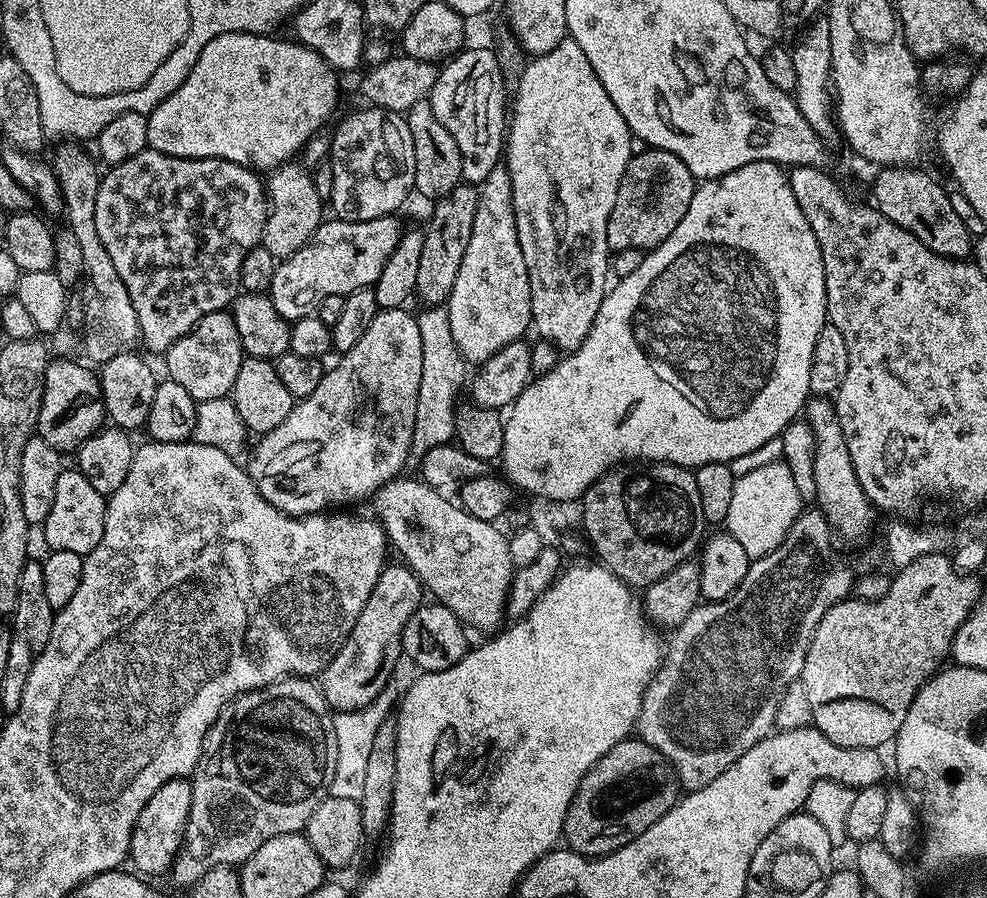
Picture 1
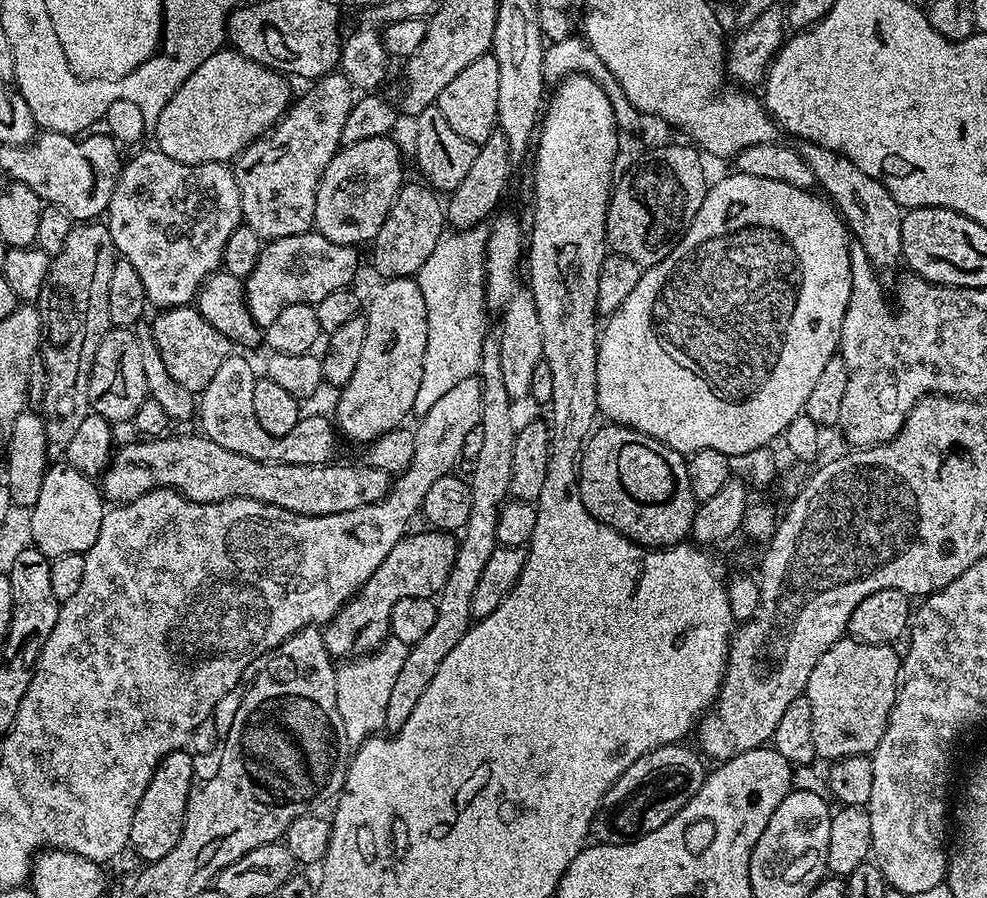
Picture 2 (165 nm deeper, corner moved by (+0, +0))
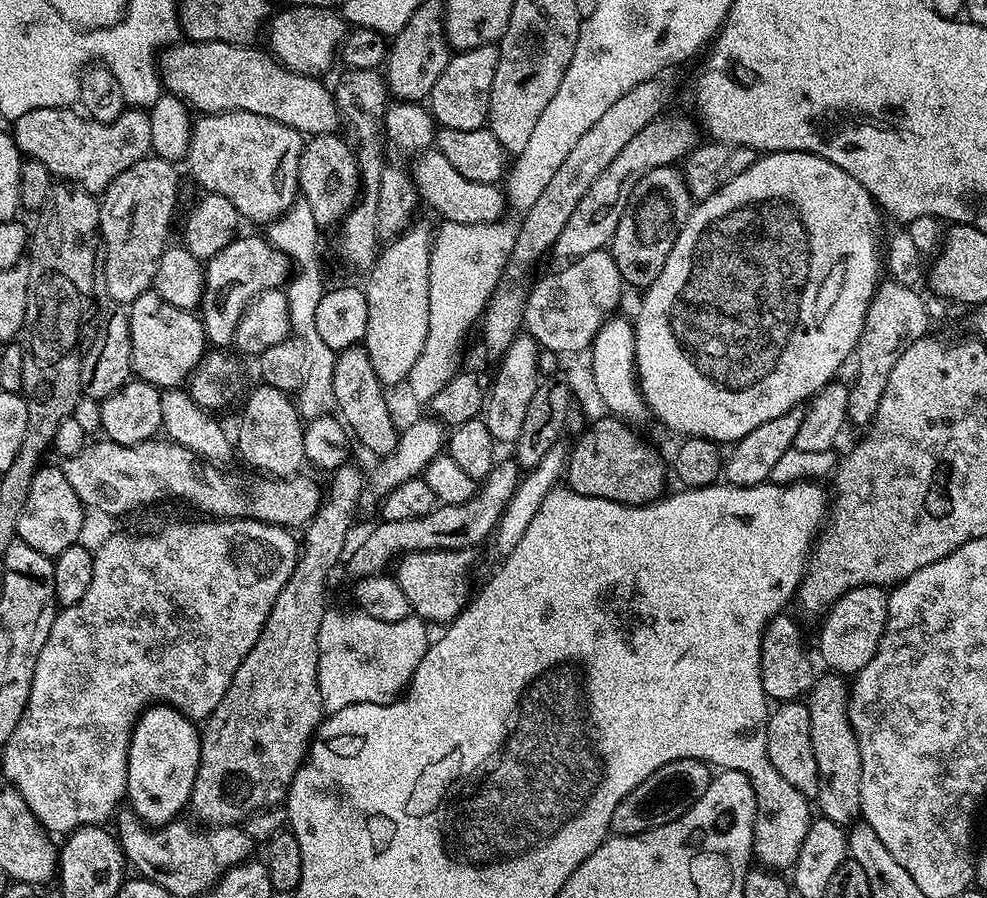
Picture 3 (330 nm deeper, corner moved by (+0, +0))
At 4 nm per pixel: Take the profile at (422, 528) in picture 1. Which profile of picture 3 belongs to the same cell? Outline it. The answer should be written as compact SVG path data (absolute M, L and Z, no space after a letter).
M100 438L97 444L85 443L78 454L63 457L58 466L85 509L97 508L108 516L122 516L169 496L172 500L185 500L201 508L212 518L251 518L276 524L279 528L300 530L311 522L322 503L321 485L319 488L305 474L256 474L253 480L244 476L227 476L223 467L201 460L186 446L167 438L153 438L134 446L122 446L113 440Z

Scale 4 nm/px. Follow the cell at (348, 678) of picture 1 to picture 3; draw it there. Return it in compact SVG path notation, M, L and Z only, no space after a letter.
M512 458L501 459L492 467L492 472L477 487L475 495L461 504L440 504L430 514L422 518L406 518L406 522L380 520L377 528L357 546L347 557L348 572L352 578L379 576L388 563L404 555L405 552L425 552L426 550L450 550L451 548L471 548L480 546L484 539L495 533L500 516L508 508L508 499L522 479L522 469Z

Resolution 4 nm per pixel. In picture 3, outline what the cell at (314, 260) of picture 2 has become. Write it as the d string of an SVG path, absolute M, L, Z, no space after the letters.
M237 235L226 250L207 261L204 270L204 297L200 299L198 315L204 324L209 345L220 350L227 349L235 341L238 322L249 304L266 290L280 288L290 276L287 256L268 243L263 235L244 235Z

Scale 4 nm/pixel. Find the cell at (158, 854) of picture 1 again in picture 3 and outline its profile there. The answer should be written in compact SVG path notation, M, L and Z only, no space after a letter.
M161 702L147 708L136 719L132 728L132 737L128 743L128 795L126 797L131 811L136 813L139 820L149 826L169 824L171 820L181 815L183 808L189 807L194 790L194 778L200 765L201 729L188 717L182 715L176 708L169 708Z

